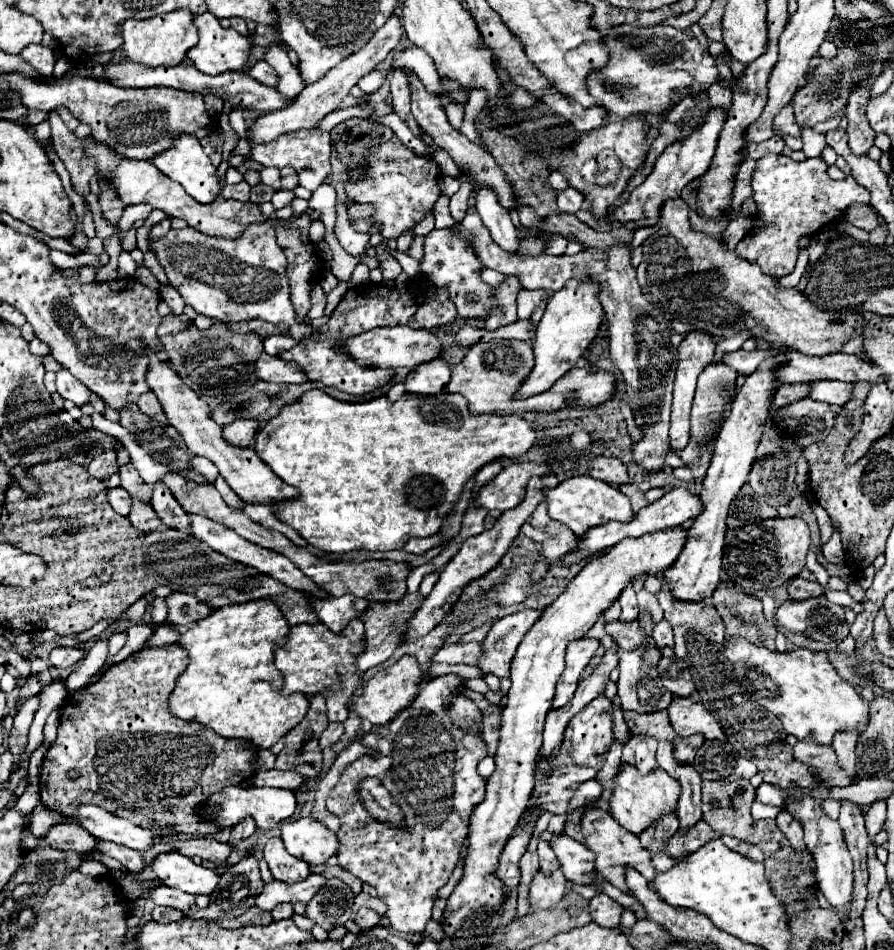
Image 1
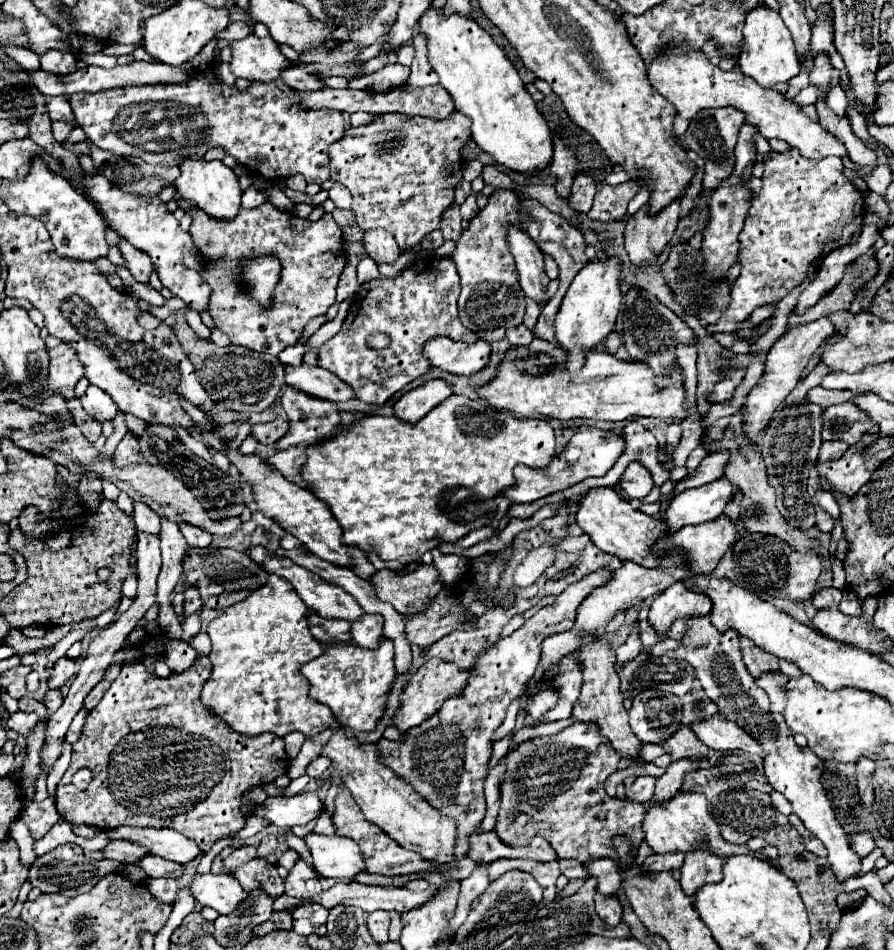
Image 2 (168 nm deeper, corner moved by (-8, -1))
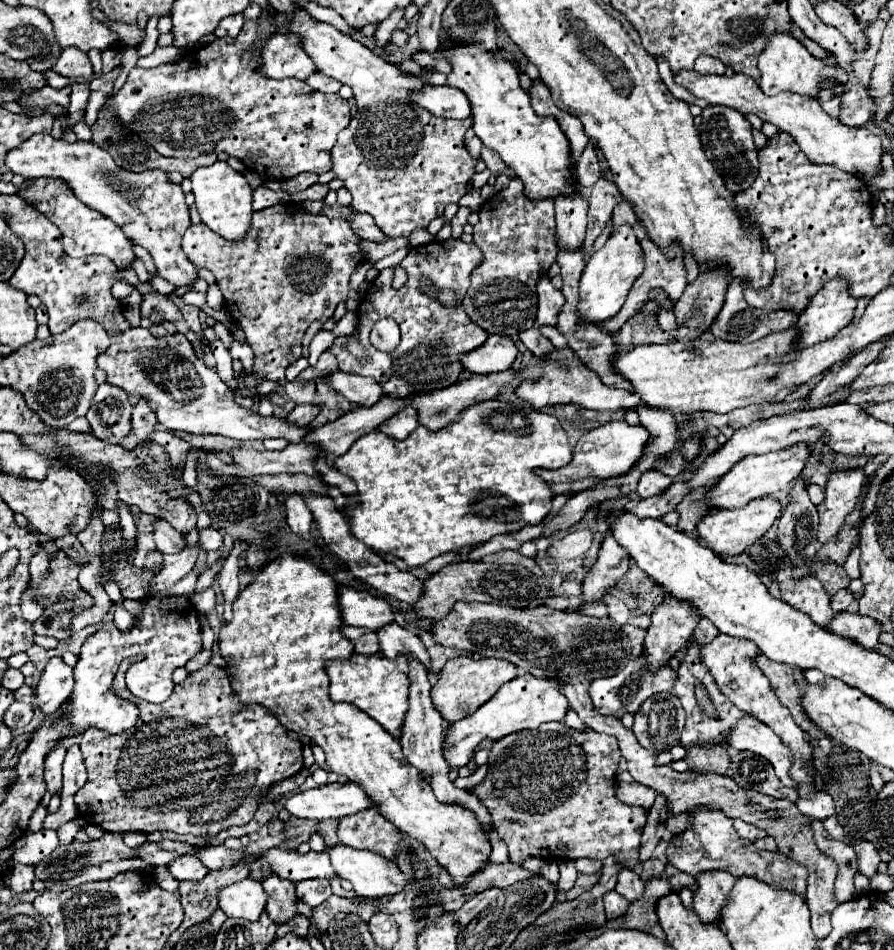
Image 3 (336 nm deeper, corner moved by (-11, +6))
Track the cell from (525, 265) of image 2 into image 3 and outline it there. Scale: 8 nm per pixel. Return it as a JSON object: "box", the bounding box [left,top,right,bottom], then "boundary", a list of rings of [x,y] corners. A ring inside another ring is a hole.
{"box":[536,274,564,326],"boundary":[[[542,274],[542,278],[538,278],[538,316],[536,316],[536,324],[542,326],[554,326],[556,324],[556,314],[560,312],[560,306],[564,304],[564,296],[560,290],[556,290],[550,282],[548,274]]]}

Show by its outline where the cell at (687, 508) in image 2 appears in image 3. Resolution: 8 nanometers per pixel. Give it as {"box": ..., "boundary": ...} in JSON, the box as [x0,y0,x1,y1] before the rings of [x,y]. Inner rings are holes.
{"box":[706,444,810,510],"boundary":[[[794,444],[786,450],[778,450],[778,452],[770,452],[770,454],[762,454],[762,456],[750,456],[750,458],[742,458],[742,462],[736,462],[708,492],[706,492],[706,504],[712,510],[734,510],[734,508],[742,508],[746,506],[750,500],[754,498],[762,498],[768,496],[772,492],[778,490],[786,490],[788,484],[798,478],[798,474],[804,468],[804,462],[808,458],[810,450],[808,444]]]}

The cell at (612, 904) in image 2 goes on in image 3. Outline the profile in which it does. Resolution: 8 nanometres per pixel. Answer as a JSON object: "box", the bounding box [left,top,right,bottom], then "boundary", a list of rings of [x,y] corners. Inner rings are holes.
{"box":[604,892,628,920],"boundary":[[[606,892],[604,894],[604,906],[606,906],[606,918],[612,920],[612,918],[618,918],[618,916],[622,916],[626,912],[628,900],[622,898],[616,892]]]}

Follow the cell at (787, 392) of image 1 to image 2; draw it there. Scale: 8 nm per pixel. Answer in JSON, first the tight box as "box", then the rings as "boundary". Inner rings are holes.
{"box":[807,387,857,407],"boundary":[[[815,387],[815,389],[809,391],[807,401],[817,403],[821,407],[829,407],[829,405],[839,405],[839,403],[851,401],[855,395],[857,393],[853,393],[853,391],[827,391],[823,387]]]}

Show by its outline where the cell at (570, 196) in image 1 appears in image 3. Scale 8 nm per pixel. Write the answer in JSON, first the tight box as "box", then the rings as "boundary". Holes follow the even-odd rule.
{"box":[576,142,600,190],"boundary":[[[592,142],[584,148],[584,152],[582,152],[582,156],[580,156],[578,164],[576,164],[576,178],[578,178],[578,184],[582,188],[586,188],[586,190],[590,190],[598,182],[598,178],[600,178],[598,158],[596,158]]]}

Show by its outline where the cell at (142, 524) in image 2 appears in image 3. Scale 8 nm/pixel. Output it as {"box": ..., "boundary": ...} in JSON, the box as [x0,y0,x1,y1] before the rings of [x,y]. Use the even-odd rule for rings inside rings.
{"box":[152,518,184,554],"boundary":[[[156,518],[152,522],[152,528],[154,528],[154,542],[156,542],[156,548],[162,552],[162,554],[176,554],[184,548],[184,542],[182,542],[182,534],[178,534],[166,520],[162,518]]]}

